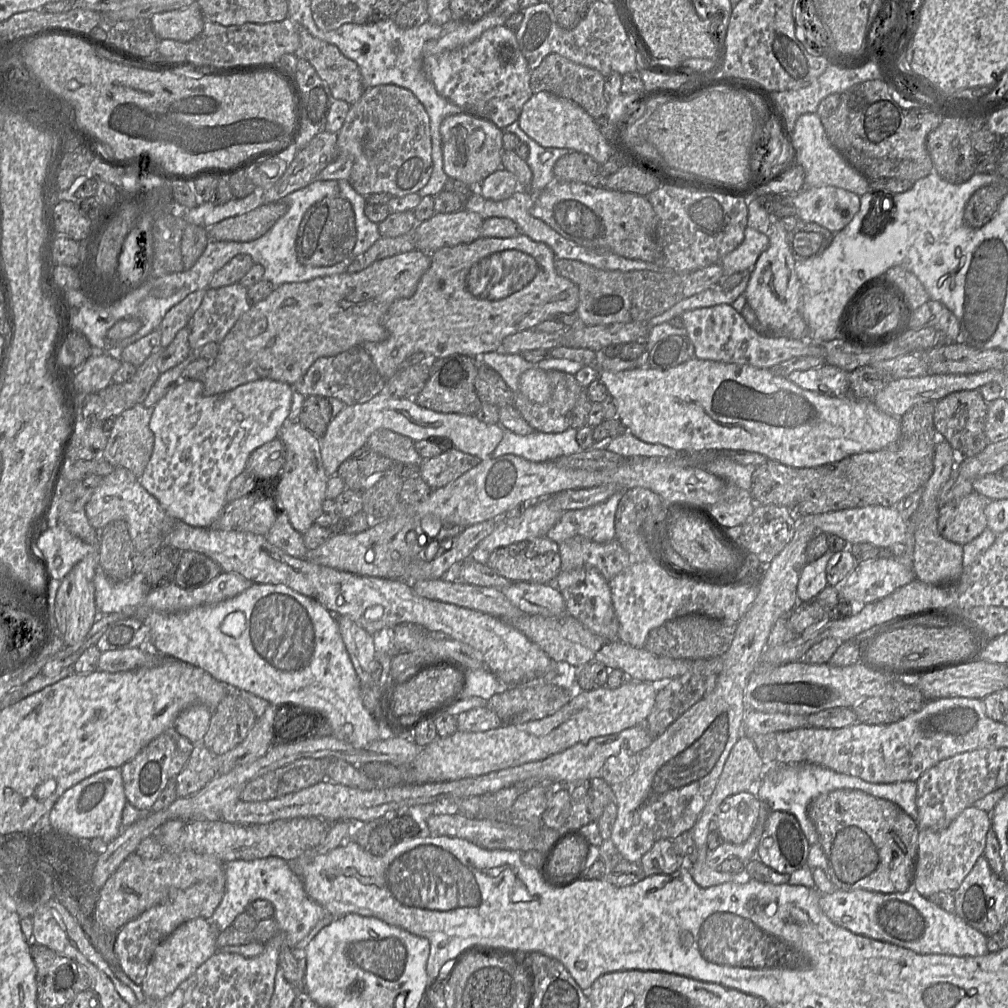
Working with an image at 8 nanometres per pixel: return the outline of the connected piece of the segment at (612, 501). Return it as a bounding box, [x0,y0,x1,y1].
[547,492,621,544]

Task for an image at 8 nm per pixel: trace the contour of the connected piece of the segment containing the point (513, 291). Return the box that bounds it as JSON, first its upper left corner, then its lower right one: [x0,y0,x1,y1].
[361,235,578,379]

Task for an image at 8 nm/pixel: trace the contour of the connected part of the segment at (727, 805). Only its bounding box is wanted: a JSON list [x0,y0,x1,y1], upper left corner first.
[716,791,761,844]

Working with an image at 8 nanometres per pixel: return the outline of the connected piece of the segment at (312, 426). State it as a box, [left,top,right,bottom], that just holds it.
[296,395,332,438]

